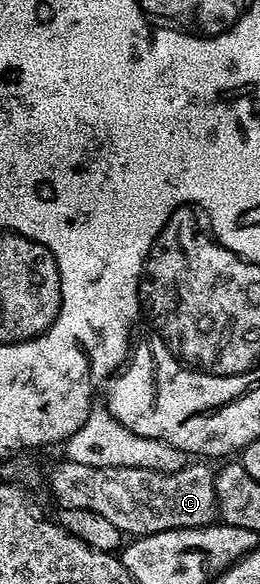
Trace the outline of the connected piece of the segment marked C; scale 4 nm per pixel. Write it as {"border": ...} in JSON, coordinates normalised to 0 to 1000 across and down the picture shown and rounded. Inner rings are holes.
{"border":[[[262,784],[238,789],[181,808],[181,836],[204,841],[223,865],[288,873],[365,873],[365,880],[396,880],[396,887],[442,894],[454,913],[500,911],[492,916],[523,921],[677,904],[792,904],[838,889],[835,817],[823,803],[788,796],[800,793],[731,791],[685,808],[600,808],[577,801],[385,801]]]}

